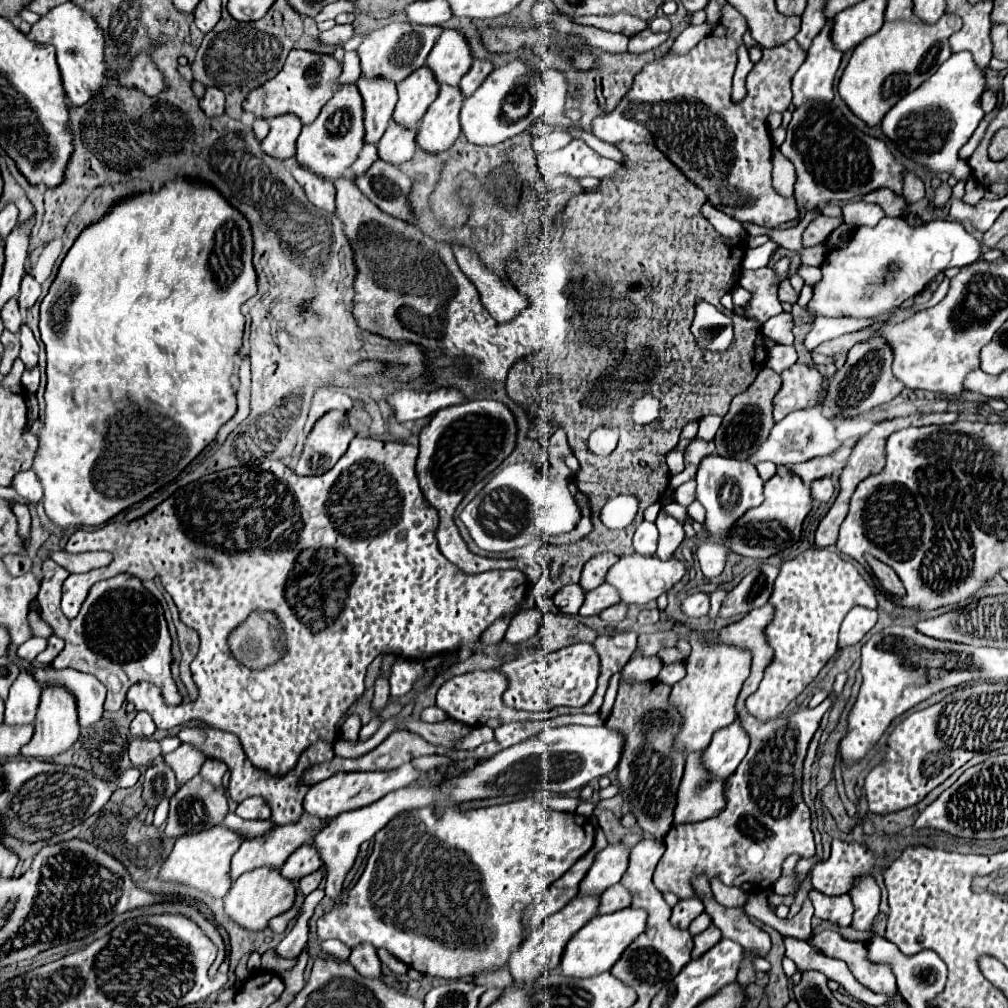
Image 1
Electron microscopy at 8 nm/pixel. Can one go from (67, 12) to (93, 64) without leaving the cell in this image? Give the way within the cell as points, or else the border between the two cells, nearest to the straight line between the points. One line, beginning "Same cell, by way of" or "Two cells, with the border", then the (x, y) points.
Same cell, by way of (83, 37)

